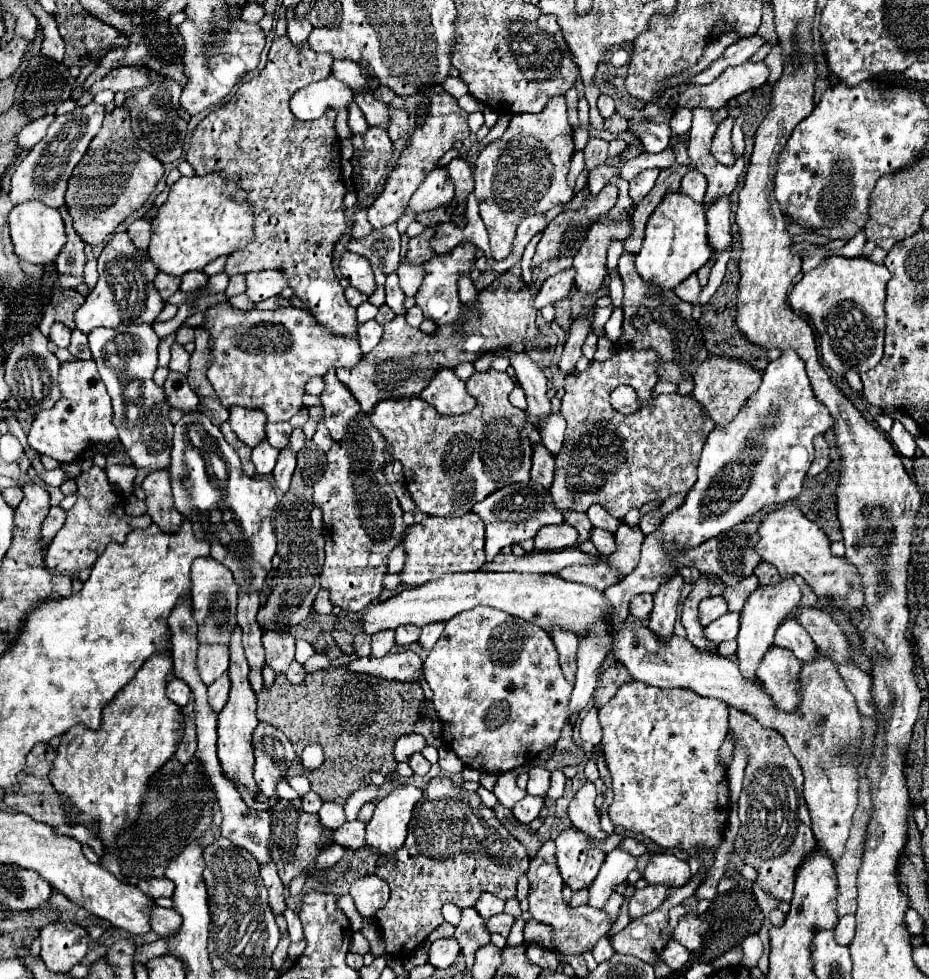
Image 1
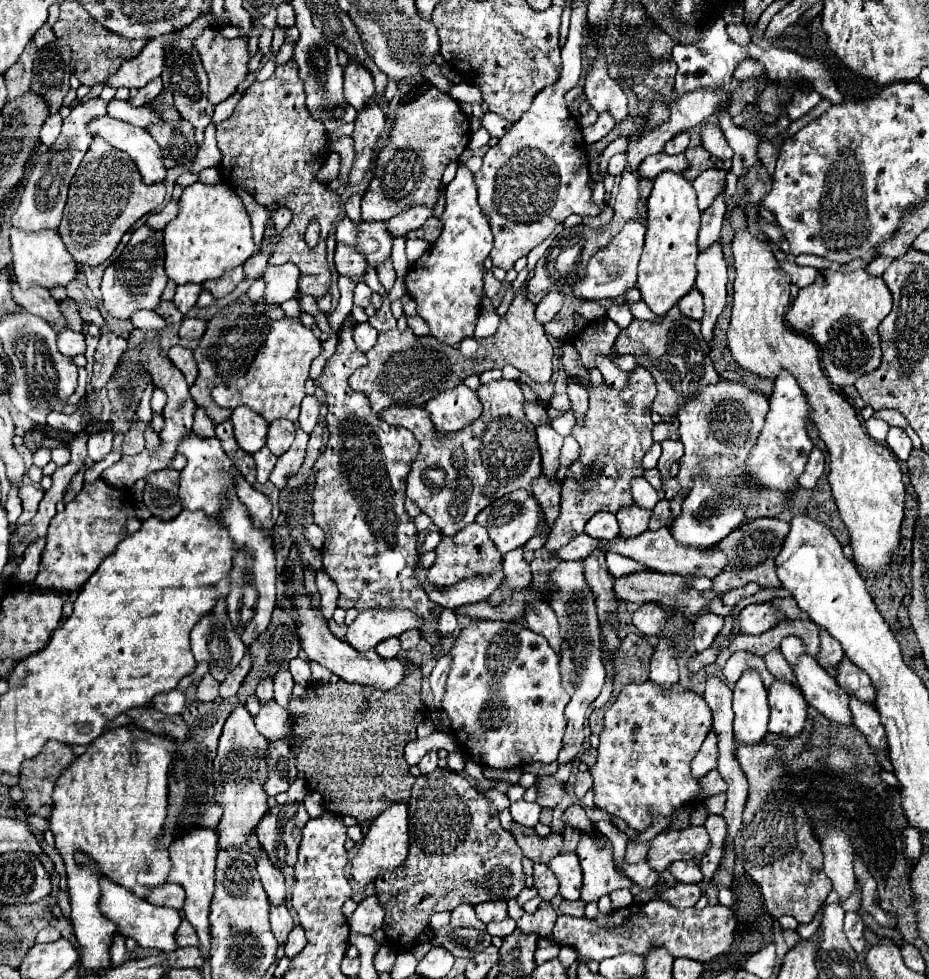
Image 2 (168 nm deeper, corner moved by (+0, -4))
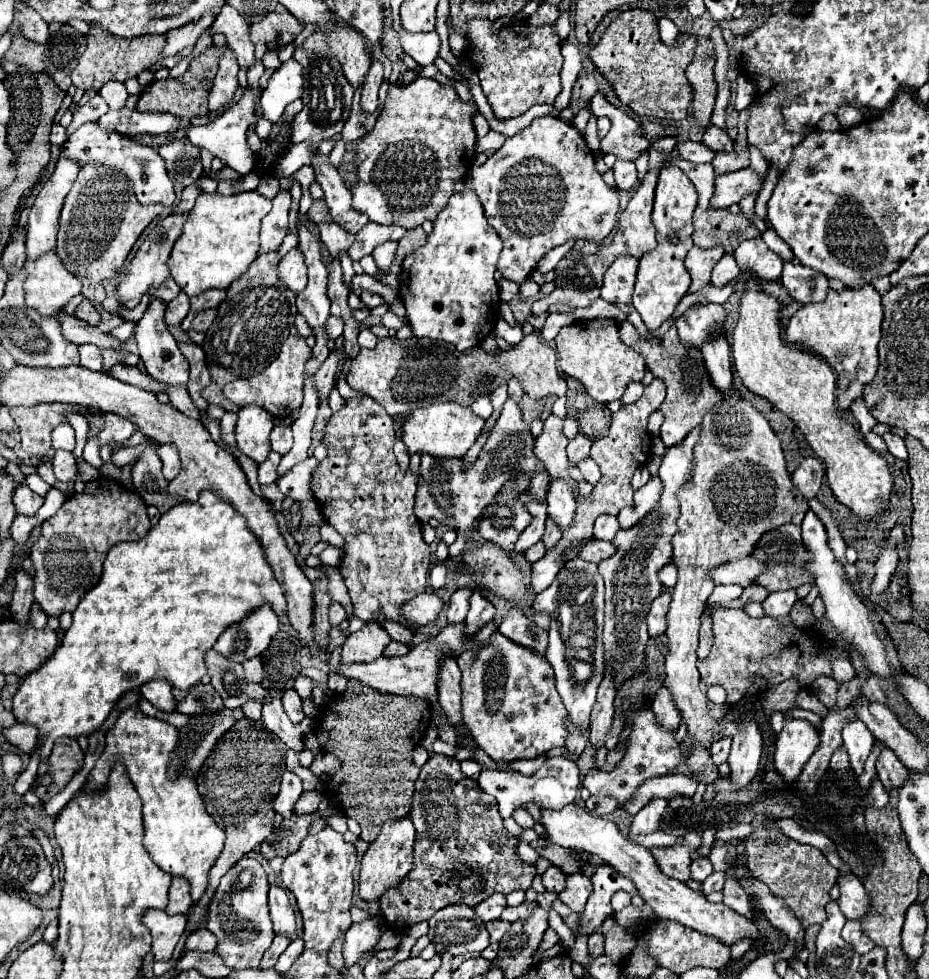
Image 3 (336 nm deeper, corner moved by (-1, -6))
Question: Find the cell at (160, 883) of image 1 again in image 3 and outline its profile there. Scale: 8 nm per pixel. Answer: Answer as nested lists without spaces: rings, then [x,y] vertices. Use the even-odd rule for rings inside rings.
[[[175,876],[171,886],[169,886],[169,904],[167,904],[167,914],[187,914],[189,906],[193,904],[191,900],[191,884],[183,876]]]

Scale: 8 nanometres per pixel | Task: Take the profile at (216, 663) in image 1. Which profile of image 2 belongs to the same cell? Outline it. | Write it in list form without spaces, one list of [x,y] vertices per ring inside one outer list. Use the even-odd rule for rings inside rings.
[[[204,674],[204,678],[200,680],[198,690],[196,690],[196,698],[200,702],[212,702],[218,698],[218,682],[210,674]]]

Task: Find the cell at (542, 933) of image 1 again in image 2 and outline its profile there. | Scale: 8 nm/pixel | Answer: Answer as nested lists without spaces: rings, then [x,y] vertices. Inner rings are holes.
[[[561,894],[556,895],[551,900],[550,904],[540,904],[538,910],[534,914],[524,914],[520,920],[518,920],[518,928],[524,932],[524,934],[538,934],[540,938],[550,938],[552,936],[552,926],[556,922],[556,916],[558,916],[559,905],[564,900]]]

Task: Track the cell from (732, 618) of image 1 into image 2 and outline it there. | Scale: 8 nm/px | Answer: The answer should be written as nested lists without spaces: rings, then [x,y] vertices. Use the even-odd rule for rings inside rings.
[[[770,602],[750,604],[738,614],[740,634],[762,634],[778,624],[774,616],[774,608]]]

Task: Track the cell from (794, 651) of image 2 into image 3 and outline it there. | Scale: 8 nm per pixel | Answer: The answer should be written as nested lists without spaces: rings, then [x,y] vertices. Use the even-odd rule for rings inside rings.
[[[853,720],[853,722],[847,722],[843,726],[843,746],[849,754],[849,762],[851,762],[851,768],[857,776],[863,774],[863,766],[865,766],[865,760],[873,748],[873,734],[869,732],[869,728],[861,722],[861,720]]]

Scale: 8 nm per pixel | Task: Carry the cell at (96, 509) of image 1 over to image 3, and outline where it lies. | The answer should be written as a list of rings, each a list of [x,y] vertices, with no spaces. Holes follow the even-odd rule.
[[[107,479],[86,483],[85,490],[73,493],[55,516],[41,524],[41,536],[33,544],[29,556],[35,562],[35,600],[47,616],[73,612],[79,598],[93,588],[103,572],[103,562],[111,546],[127,540],[141,540],[151,528],[147,504],[135,492]]]

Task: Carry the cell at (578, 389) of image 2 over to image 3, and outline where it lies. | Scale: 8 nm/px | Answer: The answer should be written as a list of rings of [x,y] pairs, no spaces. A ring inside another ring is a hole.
[[[577,434],[577,438],[571,440],[569,446],[567,446],[569,462],[571,462],[573,466],[577,466],[583,458],[589,458],[589,448],[591,448],[591,442],[589,442],[583,434]]]

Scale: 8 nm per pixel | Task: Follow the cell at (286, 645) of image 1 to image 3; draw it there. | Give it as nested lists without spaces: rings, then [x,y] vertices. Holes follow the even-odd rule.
[[[285,690],[283,706],[285,706],[285,712],[287,712],[287,716],[289,716],[289,720],[293,724],[299,724],[305,718],[303,702],[301,702],[301,698],[299,698],[299,694],[295,690]]]

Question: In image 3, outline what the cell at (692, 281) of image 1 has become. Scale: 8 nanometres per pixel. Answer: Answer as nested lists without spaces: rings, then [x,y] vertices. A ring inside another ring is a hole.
[[[707,304],[703,308],[691,308],[681,318],[675,320],[679,338],[687,348],[701,350],[705,340],[711,334],[713,324],[723,324],[727,310],[721,304]]]

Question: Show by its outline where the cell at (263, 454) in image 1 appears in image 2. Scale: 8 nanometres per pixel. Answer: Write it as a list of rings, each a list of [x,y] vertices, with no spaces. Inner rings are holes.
[[[264,446],[254,454],[254,460],[256,460],[256,468],[258,468],[258,482],[262,482],[262,484],[268,482],[268,476],[276,464],[276,456]]]

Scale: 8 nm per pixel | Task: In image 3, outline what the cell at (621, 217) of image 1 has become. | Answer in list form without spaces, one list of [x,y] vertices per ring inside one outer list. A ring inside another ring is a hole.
[[[619,258],[607,270],[601,286],[601,298],[613,304],[631,304],[635,276],[637,276],[637,258]]]

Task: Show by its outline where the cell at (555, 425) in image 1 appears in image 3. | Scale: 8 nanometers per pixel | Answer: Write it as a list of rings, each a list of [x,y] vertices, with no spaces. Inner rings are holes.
[[[587,458],[587,460],[581,460],[579,462],[579,466],[577,466],[581,472],[583,472],[583,476],[587,478],[587,482],[589,484],[597,484],[599,482],[599,478],[601,478],[601,472],[599,472],[599,466],[591,460],[591,458]]]

